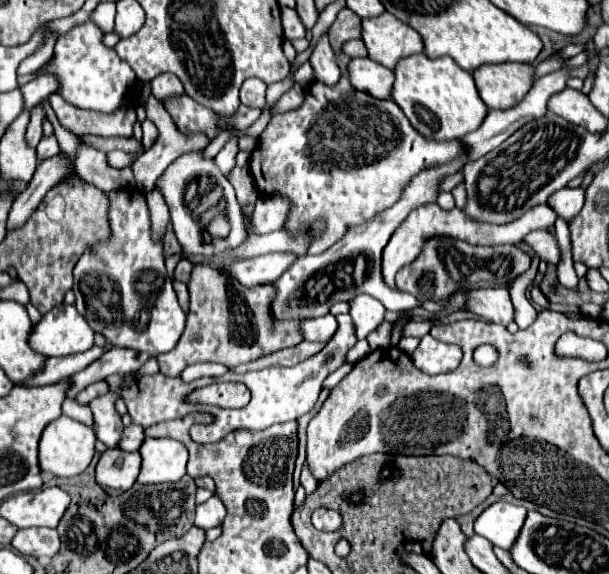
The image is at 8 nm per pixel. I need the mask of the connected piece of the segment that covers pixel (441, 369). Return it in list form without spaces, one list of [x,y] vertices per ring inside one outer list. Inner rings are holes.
[[[425,335],[421,337],[421,343],[411,355],[411,359],[419,371],[427,375],[439,375],[457,369],[461,361],[461,349],[457,345],[439,343],[431,335]]]

